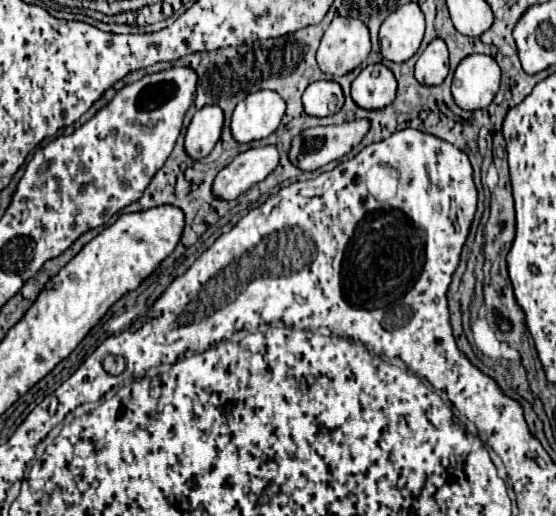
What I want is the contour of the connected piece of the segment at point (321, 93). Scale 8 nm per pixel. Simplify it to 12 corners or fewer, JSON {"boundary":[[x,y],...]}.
{"boundary":[[335,80],[311,82],[303,106],[311,116],[331,116],[343,106]]}

